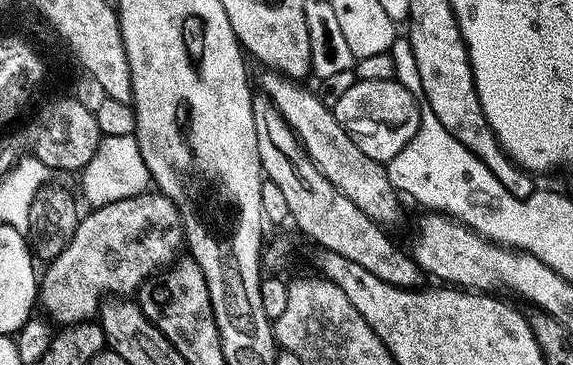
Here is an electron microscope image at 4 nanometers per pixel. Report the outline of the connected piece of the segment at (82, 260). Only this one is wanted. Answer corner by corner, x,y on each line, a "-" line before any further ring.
144,194
142,196
131,197
127,201
119,201
116,204
105,204
94,209
95,212
92,216
84,215
79,222
79,229
77,234
73,238
73,242
69,242
69,246
57,257
56,260
50,261
49,267
51,268
46,273
45,271
41,276
41,283
39,286
38,303
43,306
44,313
56,325
59,326
74,326
76,324
82,324
84,322
90,321
92,318
98,317
100,315
100,305
103,304
105,297
108,294
135,294
138,293
139,289
142,288
143,283
150,280
152,275
158,273
161,269
166,266
172,265
176,258
180,255
179,247
182,249
185,244
185,233
183,231
183,219
179,217
179,211
175,203
169,198
165,198
161,194

